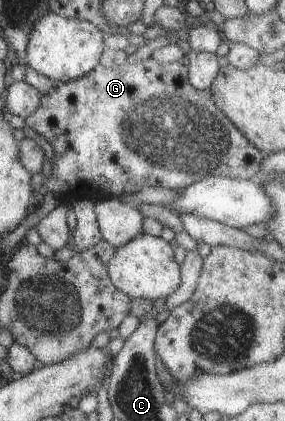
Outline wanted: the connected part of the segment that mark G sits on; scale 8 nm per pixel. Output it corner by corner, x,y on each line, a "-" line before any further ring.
153,57
146,60
139,59
137,64
124,64
114,67
106,68
101,64
97,64
91,71
88,71
80,78
72,80
52,80
48,77
39,75
35,70
27,67
25,71
24,81
31,87
38,91
40,99
39,105
35,111
32,111
25,119
24,123
27,127
31,127
41,137
51,145
54,153
53,165
50,169
48,177
43,177
40,171
36,174
31,174
30,184
32,191
45,195
47,191
57,195
57,201
88,199
91,203
100,200
109,200
117,196
119,193
127,193
127,191
138,191
142,187
157,186
162,188
169,188
172,190
181,190
199,179
209,176
217,176
222,178
233,178
240,180
253,180
254,175
260,169
261,160
267,156
260,152
256,147
253,147
243,134
226,118
220,109
213,103
210,91
208,89
196,90
188,82
188,69
185,65
179,62
171,62
168,64
161,64

